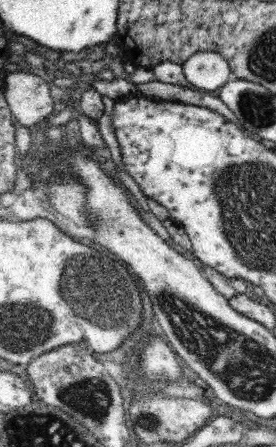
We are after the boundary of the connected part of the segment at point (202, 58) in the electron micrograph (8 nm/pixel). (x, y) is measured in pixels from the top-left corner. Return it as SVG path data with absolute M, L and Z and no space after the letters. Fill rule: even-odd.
M217 52L194 53L181 66L189 83L197 90L207 93L218 90L233 78L229 64Z

